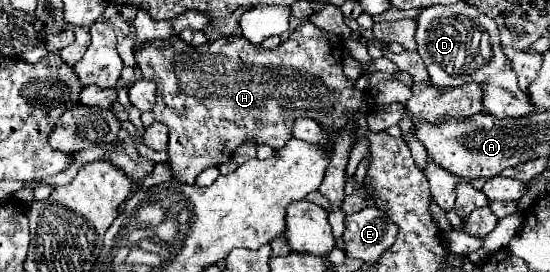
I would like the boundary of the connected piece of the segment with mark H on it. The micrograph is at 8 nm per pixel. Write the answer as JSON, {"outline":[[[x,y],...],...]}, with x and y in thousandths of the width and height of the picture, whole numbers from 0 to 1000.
{"outline":[[[551,77],[551,85],[525,129],[525,143],[522,143],[518,158],[511,158],[507,173],[500,173],[496,188],[482,188],[482,180],[475,180],[475,173],[460,173],[456,158],[449,158],[445,136],[402,136],[402,143],[384,151],[384,158],[373,158],[373,165],[365,165],[365,173],[347,173],[347,165],[340,165],[336,151],[329,151],[329,143],[322,136],[322,143],[300,143],[300,151],[289,151],[289,158],[267,158],[267,165],[260,165],[260,173],[245,195],[245,217],[249,217],[249,246],[253,246],[256,268],[260,268],[260,290],[278,290],[282,313],[285,313],[285,379],[282,379],[282,393],[278,393],[278,430],[282,430],[282,445],[300,452],[304,474],[307,474],[307,548],[304,548],[307,607],[311,607],[315,636],[322,643],[322,658],[325,658],[329,673],[344,673],[344,680],[347,680],[347,673],[355,665],[355,651],[358,651],[373,614],[409,599],[409,592],[416,585],[413,563],[424,563],[424,555],[438,533],[442,511],[464,511],[464,526],[485,526],[485,533],[493,533],[496,548],[515,540],[515,533],[533,504],[529,474],[533,474],[533,438],[536,438],[536,423],[551,423],[551,430],[562,423],[562,430],[573,438],[576,452],[598,460],[598,467],[605,467],[609,482],[620,482],[620,474],[627,474],[631,445],[635,445],[645,415],[656,415],[649,504],[656,504],[656,496],[664,489],[664,474],[667,474],[667,452],[664,452],[664,430],[660,430],[664,408],[667,408],[667,386],[660,379],[660,364],[664,364],[660,349],[664,349],[664,342],[645,335],[645,327],[642,327],[642,298],[627,290],[627,276],[624,276],[624,143],[620,143],[616,129],[602,129],[602,121],[580,107],[580,99],[569,92],[565,77]]]}

